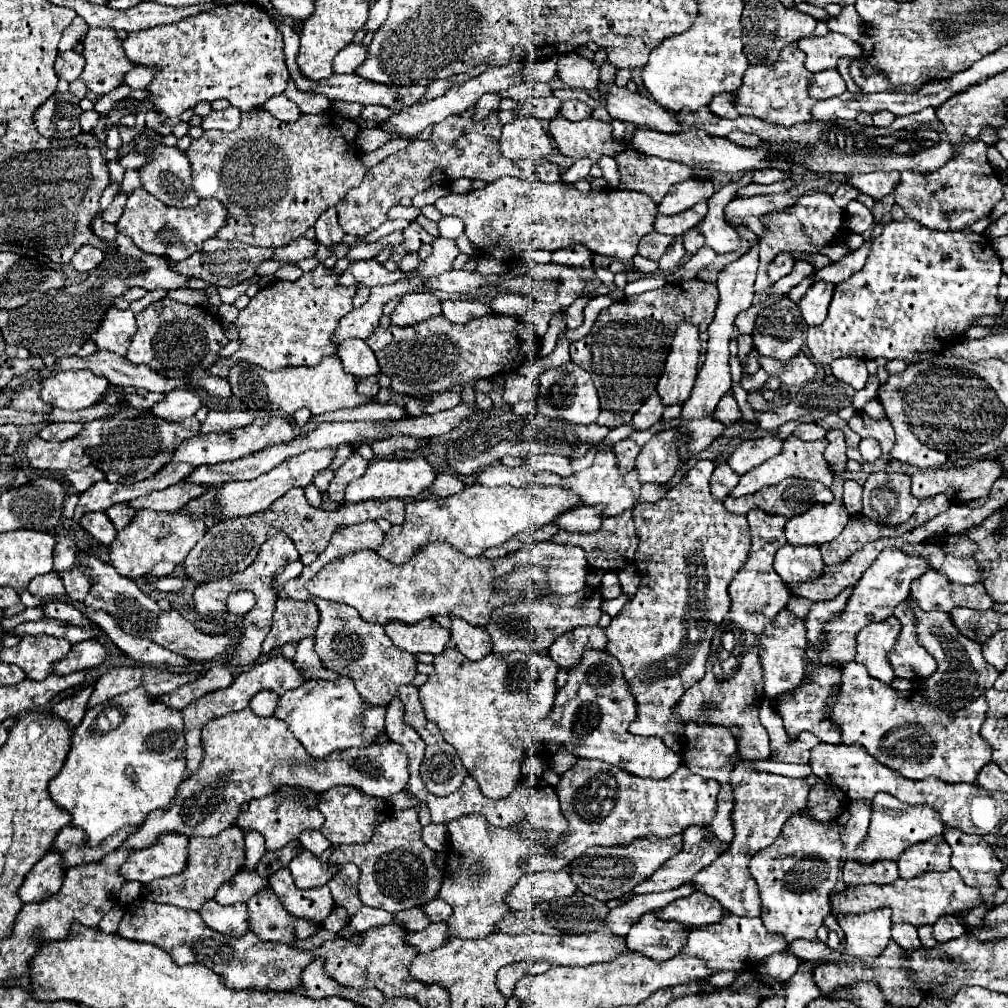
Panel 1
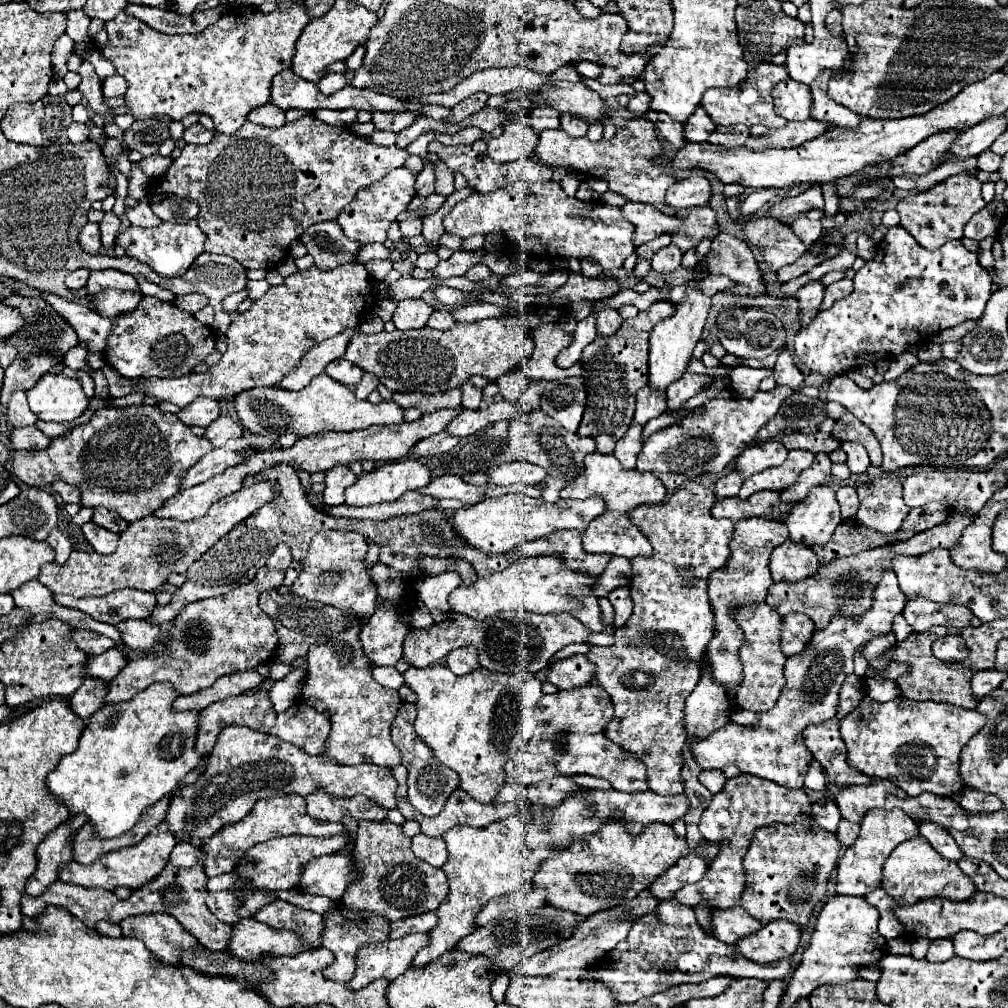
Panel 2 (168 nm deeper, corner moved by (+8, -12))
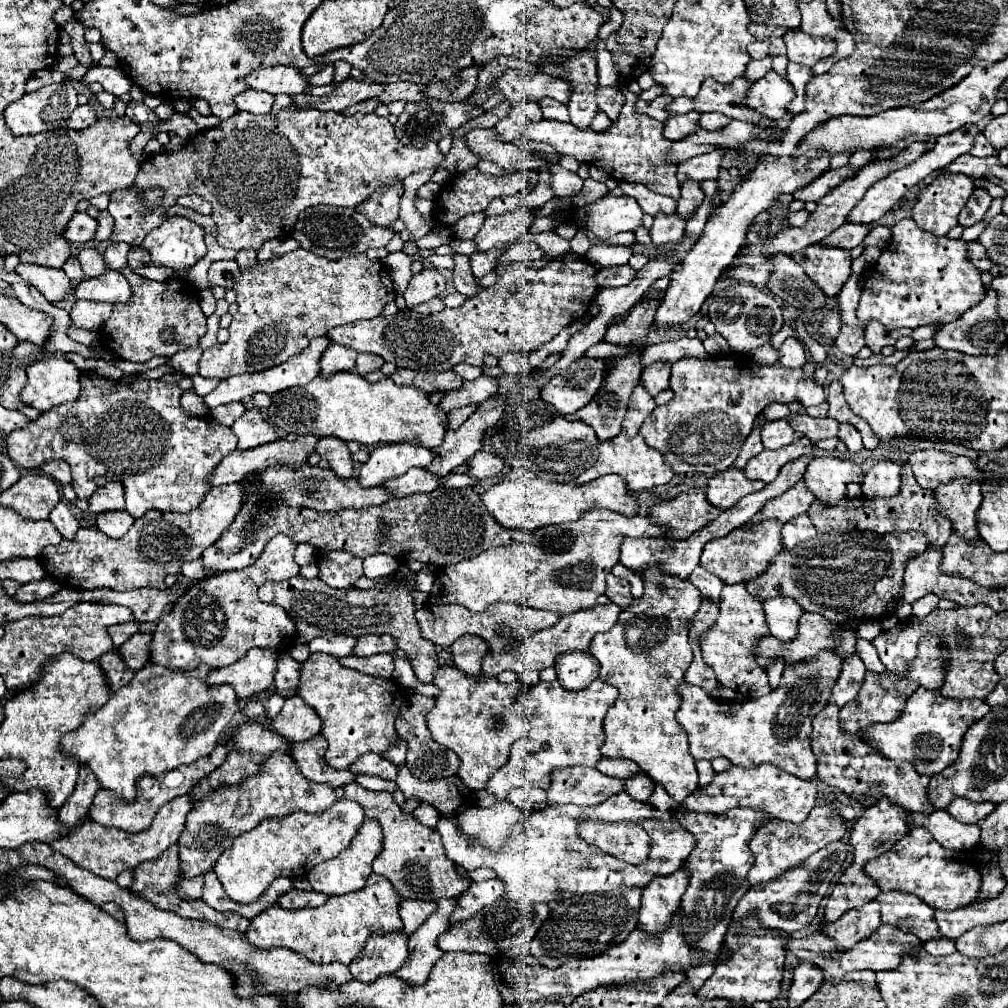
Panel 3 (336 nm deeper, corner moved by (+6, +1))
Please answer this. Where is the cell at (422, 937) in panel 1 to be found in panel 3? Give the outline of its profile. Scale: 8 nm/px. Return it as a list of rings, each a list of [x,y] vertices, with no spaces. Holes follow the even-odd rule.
[[[404,931],[372,933],[360,955],[350,963],[352,977],[370,983],[380,975],[398,971],[408,959],[408,939]]]

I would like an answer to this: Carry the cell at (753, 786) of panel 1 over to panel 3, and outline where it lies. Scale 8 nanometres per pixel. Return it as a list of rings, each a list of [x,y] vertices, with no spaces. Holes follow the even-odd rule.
[[[762,763],[760,767],[744,769],[732,765],[730,769],[716,773],[712,783],[706,787],[698,787],[692,795],[688,795],[682,803],[688,809],[706,811],[706,813],[728,813],[736,807],[748,807],[754,811],[766,811],[772,817],[800,823],[808,817],[810,809],[816,805],[816,783],[806,781],[794,775],[788,775],[786,771],[776,771],[776,767]]]

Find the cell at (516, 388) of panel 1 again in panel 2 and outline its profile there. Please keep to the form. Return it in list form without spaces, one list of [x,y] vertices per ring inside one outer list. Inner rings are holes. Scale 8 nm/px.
[[[514,370],[514,372],[506,372],[506,374],[498,376],[496,384],[498,384],[498,388],[500,388],[500,394],[502,394],[506,400],[516,402],[516,400],[520,400],[520,396],[524,394],[524,390],[526,390],[526,386],[528,386],[528,378],[526,378],[522,372]]]

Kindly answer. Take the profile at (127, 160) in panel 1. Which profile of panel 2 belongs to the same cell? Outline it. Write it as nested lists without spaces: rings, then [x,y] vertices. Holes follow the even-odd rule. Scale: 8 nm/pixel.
[[[152,154],[152,156],[144,158],[144,160],[138,162],[138,164],[140,164],[140,168],[142,168],[150,178],[160,178],[162,172],[168,170],[168,166],[172,164],[172,160],[170,160],[170,158],[164,158],[164,156],[160,156],[160,154]]]

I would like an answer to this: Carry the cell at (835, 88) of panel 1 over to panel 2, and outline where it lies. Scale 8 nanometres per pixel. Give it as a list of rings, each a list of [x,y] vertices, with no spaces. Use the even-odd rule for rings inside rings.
[[[786,78],[774,86],[774,110],[778,116],[786,120],[808,120],[810,106],[808,84]]]

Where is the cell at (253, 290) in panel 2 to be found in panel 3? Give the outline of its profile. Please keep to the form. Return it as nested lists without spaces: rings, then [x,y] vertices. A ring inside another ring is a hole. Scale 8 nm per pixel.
[[[242,249],[236,257],[236,263],[240,269],[252,269],[252,267],[256,267],[256,253]]]

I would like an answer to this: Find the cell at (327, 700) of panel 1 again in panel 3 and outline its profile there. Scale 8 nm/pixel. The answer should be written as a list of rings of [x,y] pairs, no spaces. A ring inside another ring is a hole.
[[[294,695],[284,701],[282,711],[270,721],[270,727],[296,743],[316,737],[322,731],[322,719],[300,699],[300,695]]]

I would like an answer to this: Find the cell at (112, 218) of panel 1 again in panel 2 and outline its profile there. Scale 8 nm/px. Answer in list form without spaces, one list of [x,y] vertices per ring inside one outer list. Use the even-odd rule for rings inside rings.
[[[106,212],[104,220],[100,222],[100,232],[102,232],[102,248],[110,248],[114,244],[114,238],[118,234],[120,220],[114,212]]]

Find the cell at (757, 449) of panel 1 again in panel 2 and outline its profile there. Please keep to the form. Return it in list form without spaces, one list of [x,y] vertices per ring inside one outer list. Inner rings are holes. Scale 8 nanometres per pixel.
[[[768,440],[756,446],[748,446],[736,460],[736,470],[748,478],[756,472],[762,472],[764,468],[780,466],[786,460],[786,454],[788,450],[780,440]]]

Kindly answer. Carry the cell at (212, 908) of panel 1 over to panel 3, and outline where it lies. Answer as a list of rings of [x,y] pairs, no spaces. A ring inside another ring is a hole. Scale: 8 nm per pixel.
[[[370,875],[364,889],[356,893],[332,895],[322,907],[314,909],[282,909],[278,905],[268,907],[250,921],[248,931],[244,933],[254,947],[286,947],[310,959],[312,963],[352,963],[364,947],[364,939],[372,933],[398,931],[402,927],[398,915],[400,897],[388,879],[380,875]]]

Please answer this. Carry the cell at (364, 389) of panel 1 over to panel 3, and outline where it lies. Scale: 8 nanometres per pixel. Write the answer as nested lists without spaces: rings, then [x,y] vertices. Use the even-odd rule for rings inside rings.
[[[360,353],[358,355],[358,361],[356,361],[356,371],[358,375],[368,375],[376,369],[380,369],[384,365],[384,361],[378,357],[378,355],[372,355],[372,353]]]

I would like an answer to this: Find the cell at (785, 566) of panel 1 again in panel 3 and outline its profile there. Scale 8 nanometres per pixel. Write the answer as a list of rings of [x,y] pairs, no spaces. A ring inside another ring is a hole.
[[[806,513],[798,515],[796,519],[788,521],[782,527],[782,545],[786,551],[794,549],[796,545],[800,545],[812,537],[816,537],[816,529],[814,529],[814,525]]]

